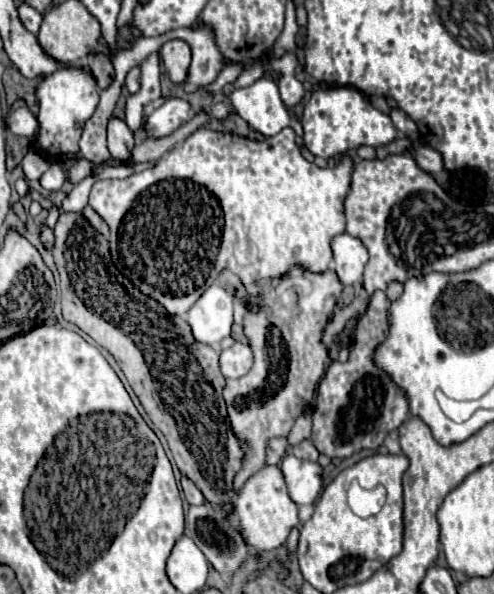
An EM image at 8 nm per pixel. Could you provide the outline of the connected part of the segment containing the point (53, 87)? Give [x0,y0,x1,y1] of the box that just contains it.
[35,67,99,163]

